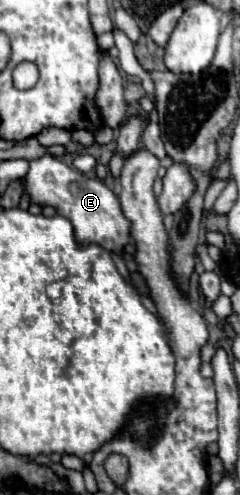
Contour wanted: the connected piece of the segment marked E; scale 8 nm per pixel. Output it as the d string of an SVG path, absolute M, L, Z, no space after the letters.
M44 152L40 158L30 162L30 170L24 176L28 180L28 188L24 188L34 204L54 206L58 216L68 218L76 228L76 238L84 244L84 240L92 240L94 244L104 244L104 248L122 252L122 246L130 240L130 222L120 210L116 194L102 184L100 180L92 180L76 168L66 166L54 154Z

